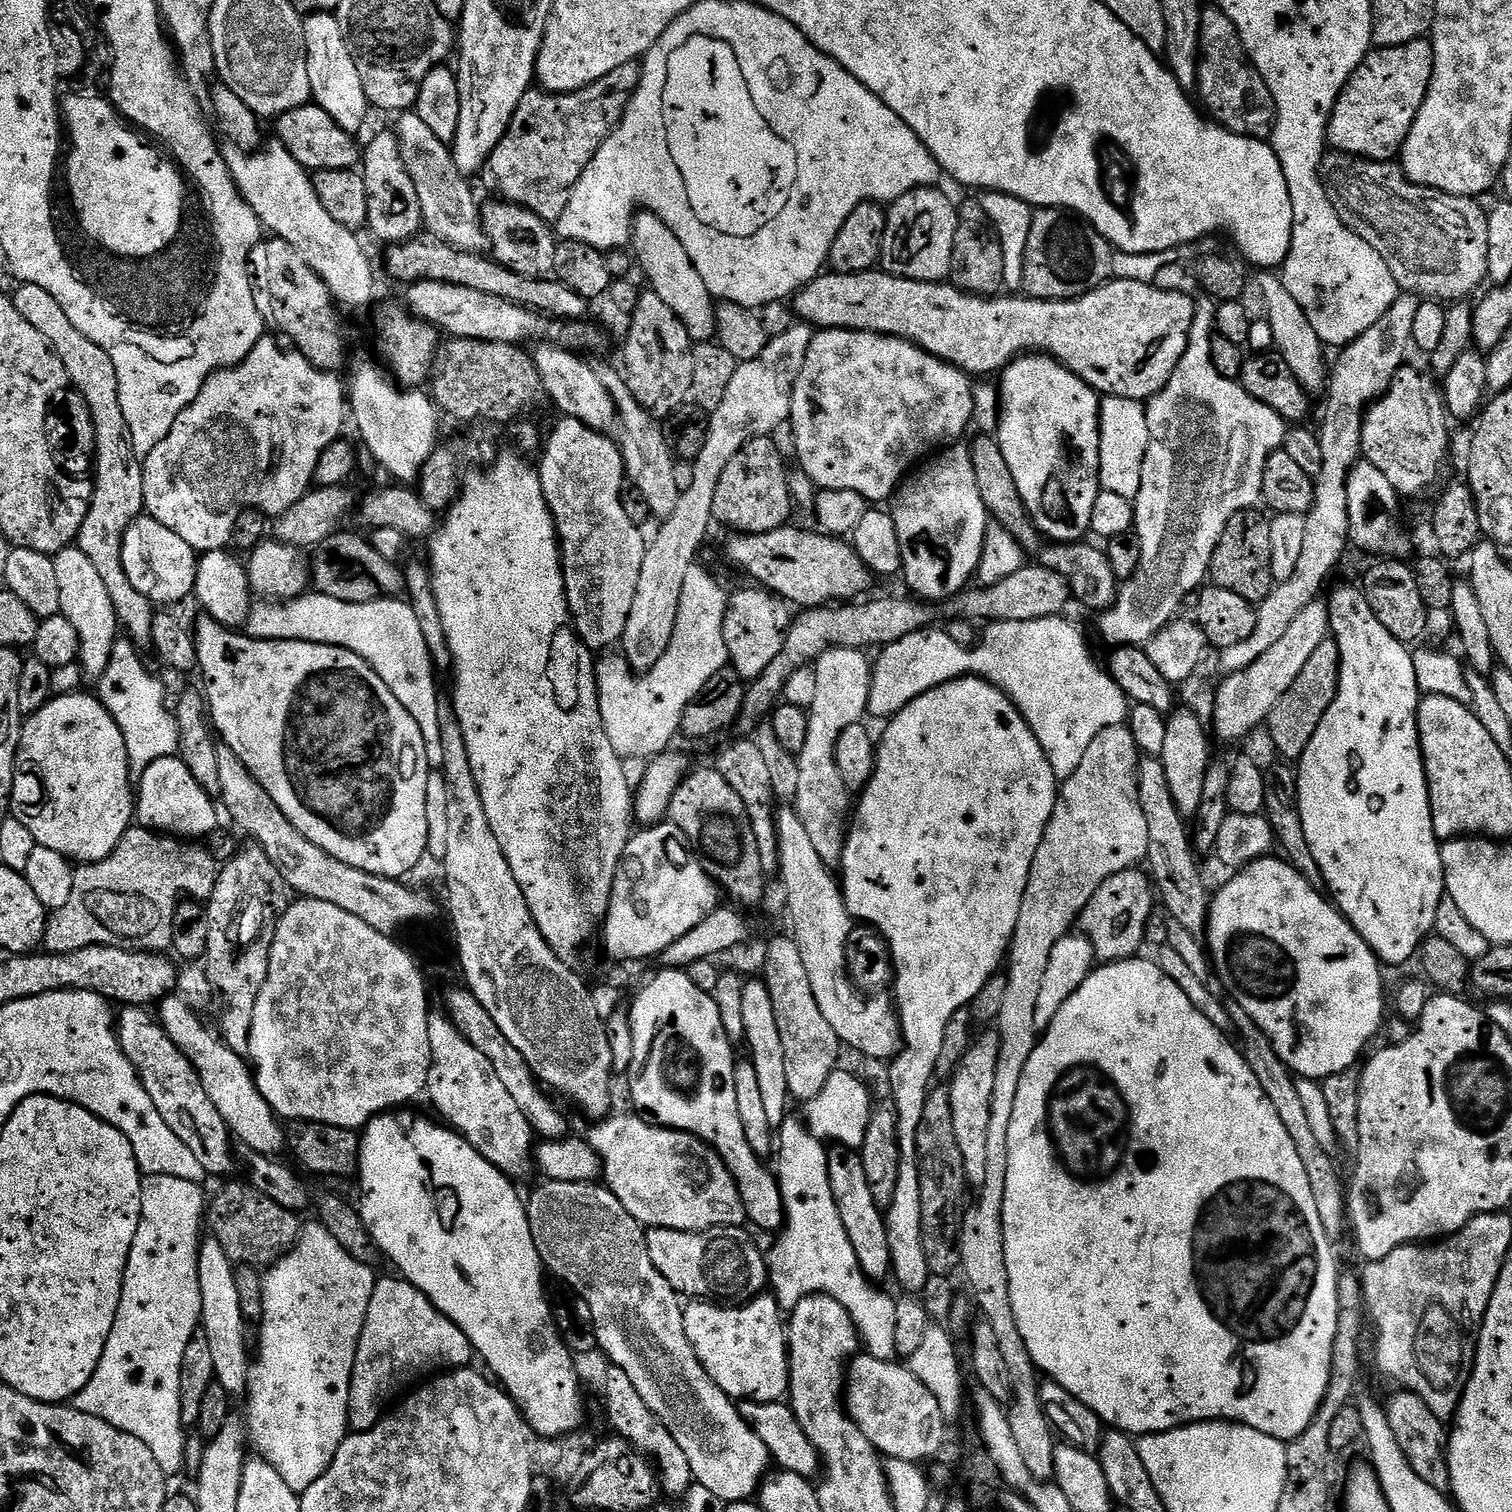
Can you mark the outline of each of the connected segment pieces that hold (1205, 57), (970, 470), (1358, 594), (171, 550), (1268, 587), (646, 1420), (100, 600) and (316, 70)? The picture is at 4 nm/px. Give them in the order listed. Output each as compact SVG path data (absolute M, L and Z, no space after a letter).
M1215 6L1205 7L1200 14L1200 65L1196 79L1198 93L1204 99L1203 107L1209 113L1216 112L1215 119L1223 127L1240 136L1271 137L1272 129L1276 127L1274 98L1262 74L1244 51L1244 43L1234 22Z
M967 443L945 447L924 463L901 483L894 496L896 505L890 508L898 530L902 577L912 591L909 593L917 597L956 596L967 586L968 579L977 575L984 533L990 527L988 508L978 492L974 458Z
M1359 587L1338 589L1333 594L1332 600L1327 601L1327 605L1330 632L1340 647L1340 686L1336 691L1336 697L1330 710L1326 710L1322 722L1318 722L1318 730L1314 730L1306 750L1298 761L1296 781L1298 782L1302 828L1306 830L1306 842L1310 842L1310 854L1314 854L1314 860L1318 862L1324 875L1327 891L1332 891L1333 897L1331 896L1331 899L1334 901L1335 907L1344 913L1353 930L1371 946L1377 960L1385 965L1404 964L1412 955L1415 957L1421 951L1421 945L1424 941L1433 935L1434 929L1432 927L1436 924L1440 903L1445 903L1446 900L1444 867L1440 853L1442 844L1434 834L1434 822L1432 821L1430 798L1428 797L1428 779L1424 773L1424 755L1420 749L1420 731L1416 721L1416 712L1420 709L1422 693L1415 678L1413 653L1410 651L1409 645L1394 638L1394 634L1390 634L1390 630L1386 630L1386 626L1382 626L1382 622L1378 622L1367 596Z
M137 516L124 531L124 541L120 543L120 558L130 584L147 600L151 600L153 605L164 606L193 595L198 559L196 549L191 548L174 530L162 526L162 522L152 516Z
M1249 510L1234 514L1214 550L1210 569L1210 580L1215 587L1234 590L1242 594L1251 604L1259 605L1272 593L1272 555L1270 554L1271 519L1260 510Z
M615 1366L609 1369L604 1376L604 1404L608 1407L608 1416L612 1419L613 1426L620 1431L617 1433L637 1452L654 1461L663 1491L665 1488L672 1495L669 1497L683 1497L686 1491L692 1488L694 1481L690 1462L686 1462L686 1454L682 1454L682 1446L674 1442L674 1434L666 1430L666 1426L654 1414L654 1410L650 1410L650 1406L642 1402L642 1394L638 1394L638 1390L634 1390L634 1382L630 1382L630 1374Z
M69 546L55 553L54 574L58 574L59 615L66 617L78 634L78 663L83 668L85 677L98 678L108 665L112 648L118 639L116 607L110 602L110 593L102 583L94 562L90 562L90 558L82 554L80 547Z
M313 11L304 21L304 33L312 100L322 110L326 110L326 114L330 114L330 118L334 118L334 122L338 122L342 130L359 133L359 128L363 126L368 112L370 113L370 105L366 98L366 90L362 90L358 66L354 66L354 58L350 54L339 22L332 12Z

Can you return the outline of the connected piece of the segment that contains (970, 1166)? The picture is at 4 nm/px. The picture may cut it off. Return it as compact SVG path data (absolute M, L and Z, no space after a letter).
M988 1031L992 1032L986 1033L981 1040L979 1037L969 1047L959 1068L951 1077L948 1093L954 1118L954 1135L958 1138L958 1148L962 1150L966 1178L972 1186L979 1186L982 1178L986 1178L986 1138L990 1127L990 1102L994 1098L994 1074L997 1073L1000 1049L999 1031Z

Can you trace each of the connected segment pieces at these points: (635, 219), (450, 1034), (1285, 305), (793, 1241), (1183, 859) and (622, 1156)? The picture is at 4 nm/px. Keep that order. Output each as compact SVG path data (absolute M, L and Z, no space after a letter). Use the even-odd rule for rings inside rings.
M640 210L632 217L631 244L640 263L637 264L639 271L644 273L650 291L658 294L658 298L662 298L662 302L666 302L666 306L678 314L682 326L686 326L686 334L690 334L694 342L711 341L716 335L717 301L710 290L706 290L702 274L698 274L694 262L690 262L690 254L686 254L686 246L678 242L674 230L670 230L670 226L666 226L658 214Z
M429 1015L428 1029L430 1030L430 1054L432 1065L428 1071L426 1096L432 1099L432 1104L445 1116L443 1119L465 1140L469 1140L485 1158L505 1176L513 1181L521 1182L534 1172L534 1133L526 1114L518 1110L518 1102L514 1102L510 1090L502 1086L498 1074L494 1074L494 1066L490 1066L490 1058L482 1054L467 1038L452 1025L447 1015Z
M1260 270L1255 273L1256 288L1264 299L1264 312L1268 315L1268 328L1272 331L1272 340L1275 351L1290 366L1292 373L1298 378L1298 382L1309 394L1323 393L1330 380L1330 368L1324 365L1324 352L1326 345L1314 332L1314 326L1310 326L1310 318L1306 318L1306 310L1294 302L1294 294L1286 290L1283 279L1275 271Z
M785 1119L778 1129L778 1156L780 1152L780 1193L784 1199L784 1227L775 1237L776 1249L767 1253L770 1288L781 1309L791 1310L806 1296L823 1294L834 1298L850 1314L856 1323L863 1347L867 1355L879 1360L895 1361L896 1338L894 1336L894 1310L896 1300L886 1293L879 1292L877 1285L865 1276L860 1268L858 1254L842 1224L842 1214L838 1214L838 1206L834 1202L834 1194L830 1190L830 1174L828 1173L828 1148L825 1141L815 1136L803 1119Z
M1158 758L1141 759L1140 773L1136 776L1138 803L1146 818L1148 827L1147 867L1155 889L1164 898L1171 919L1177 920L1196 937L1203 937L1208 927L1210 911L1210 892L1200 877L1200 868L1196 865L1198 859L1194 851L1194 840L1190 828L1186 825L1185 817L1180 815L1178 806L1170 794L1170 782L1166 782L1164 764ZM1140 791L1140 796L1139 792Z
M640 1114L616 1115L609 1115L593 1123L596 1125L586 1132L586 1139L590 1147L600 1155L603 1183L616 1195L618 1202L630 1210L639 1224L648 1228L701 1232L707 1228L721 1228L727 1224L740 1226L745 1223L744 1203L736 1180L730 1174L726 1162L707 1142L699 1140L693 1132L679 1132L676 1128L649 1122Z

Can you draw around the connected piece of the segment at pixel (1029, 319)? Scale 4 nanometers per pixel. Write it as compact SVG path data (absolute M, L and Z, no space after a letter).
M873 270L871 272L859 272L858 274L842 274L841 272L825 271L823 274L816 276L809 283L804 285L799 292L795 293L794 312L801 321L815 326L817 329L823 330L826 328L849 328L855 332L880 332L884 336L901 336L903 340L910 340L912 343L924 348L931 356L938 357L939 360L944 360L948 364L953 364L956 368L961 368L962 371L969 374L975 372L996 372L1008 367L1013 360L1025 354L1040 354L1047 353L1054 359L1059 360L1061 364L1071 368L1082 379L1085 380L1090 387L1096 389L1097 392L1105 397L1121 396L1122 398L1130 398L1131 400L1147 401L1149 398L1157 396L1166 386L1166 382L1174 374L1174 370L1178 366L1178 362L1182 358L1182 354L1188 346L1190 338L1190 330L1194 322L1194 314L1196 313L1197 301L1191 300L1188 297L1187 291L1182 292L1167 292L1166 290L1158 290L1155 283L1143 284L1142 282L1126 282L1125 280L1111 279L1108 283L1103 284L1101 288L1095 288L1093 292L1088 292L1084 296L1080 296L1076 300L1033 300L1024 294L997 294L994 296L974 296L970 292L964 292L957 288L951 282L922 282L921 280L908 280L905 276L893 274L891 271L880 272L881 270Z

